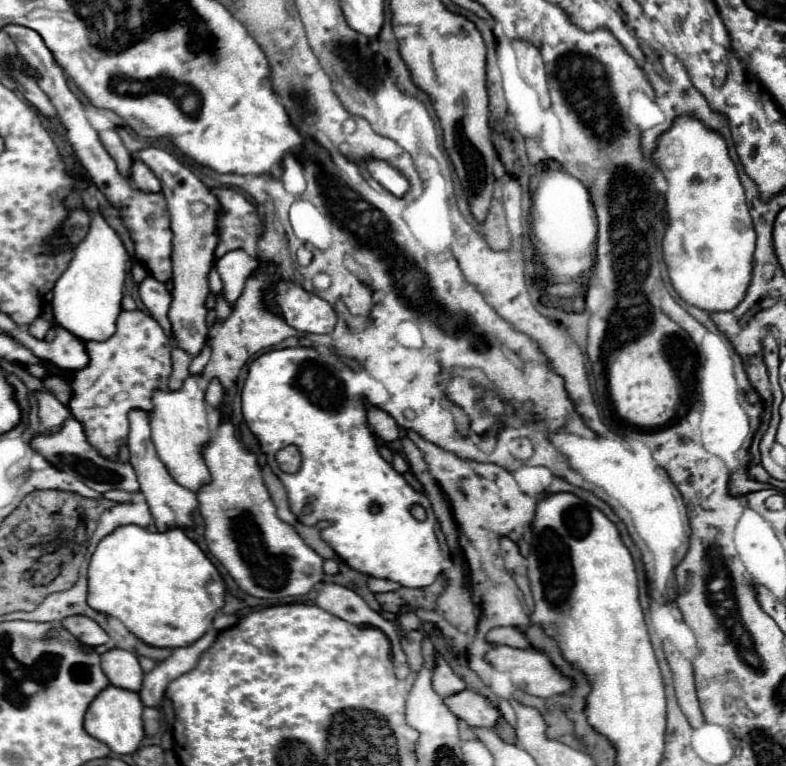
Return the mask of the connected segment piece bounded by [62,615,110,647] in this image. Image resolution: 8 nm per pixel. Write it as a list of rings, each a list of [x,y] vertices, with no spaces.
[[[66,617],[66,621],[62,621],[62,625],[66,625],[66,629],[70,629],[70,633],[74,633],[74,637],[78,637],[82,641],[82,645],[104,645],[108,643],[108,633],[90,617]]]

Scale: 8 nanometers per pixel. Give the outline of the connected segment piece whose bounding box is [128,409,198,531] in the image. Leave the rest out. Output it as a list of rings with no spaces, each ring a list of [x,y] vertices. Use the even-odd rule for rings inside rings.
[[[132,409],[128,413],[128,421],[130,421],[130,433],[128,433],[128,449],[130,449],[130,463],[134,465],[134,471],[138,473],[138,481],[142,485],[142,493],[150,505],[150,511],[156,519],[156,527],[162,529],[172,529],[172,527],[188,527],[192,525],[192,511],[196,509],[198,501],[196,495],[178,485],[168,469],[164,467],[164,463],[158,459],[152,439],[150,439],[150,413],[144,409]]]

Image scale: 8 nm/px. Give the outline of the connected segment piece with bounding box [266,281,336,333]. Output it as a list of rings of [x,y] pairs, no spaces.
[[[282,281],[276,287],[276,295],[266,297],[274,297],[274,305],[286,313],[286,321],[302,333],[330,333],[334,329],[336,313],[330,303],[302,287]]]

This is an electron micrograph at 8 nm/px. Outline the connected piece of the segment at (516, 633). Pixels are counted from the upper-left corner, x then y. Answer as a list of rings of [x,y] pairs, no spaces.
[[[496,627],[488,633],[488,641],[496,643],[496,645],[518,647],[518,649],[528,649],[530,647],[528,637],[524,637],[524,631],[520,631],[518,627]]]

